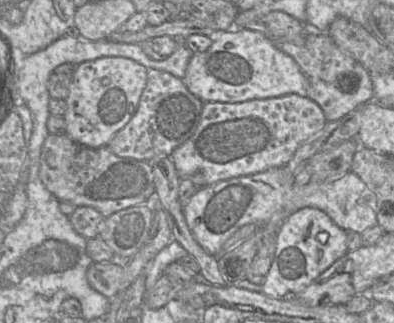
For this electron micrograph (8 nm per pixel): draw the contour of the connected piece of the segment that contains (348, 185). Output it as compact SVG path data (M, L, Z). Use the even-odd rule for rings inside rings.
M284 166L201 187L184 206L184 215L197 242L210 254L218 257L226 240L242 226L264 225L278 213L292 214L306 207L322 210L345 231L362 234L377 225L375 210L364 204L367 194L372 192L352 171L330 181L300 187L295 184L295 176Z

